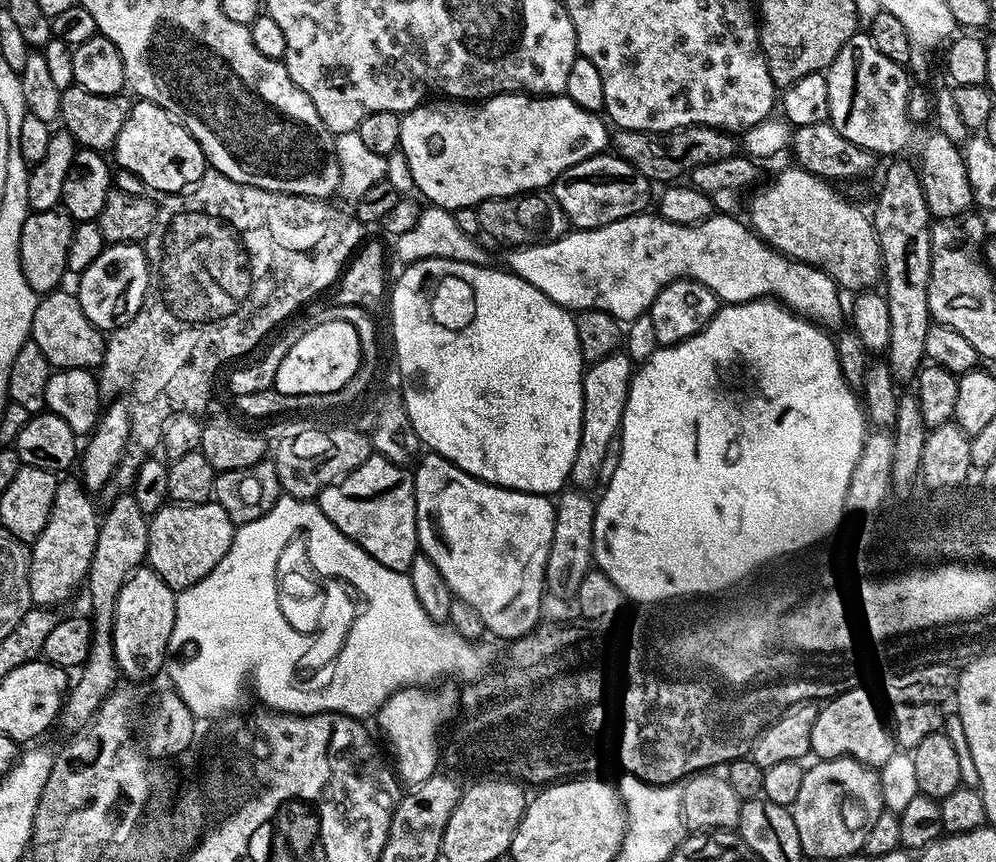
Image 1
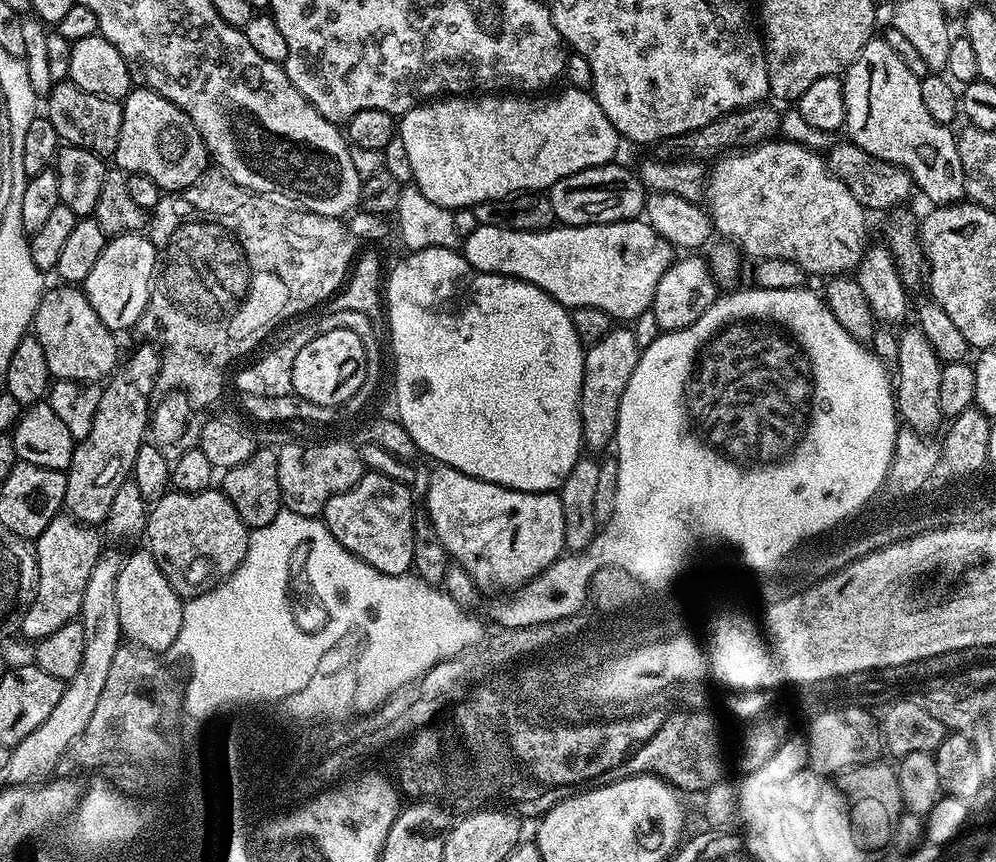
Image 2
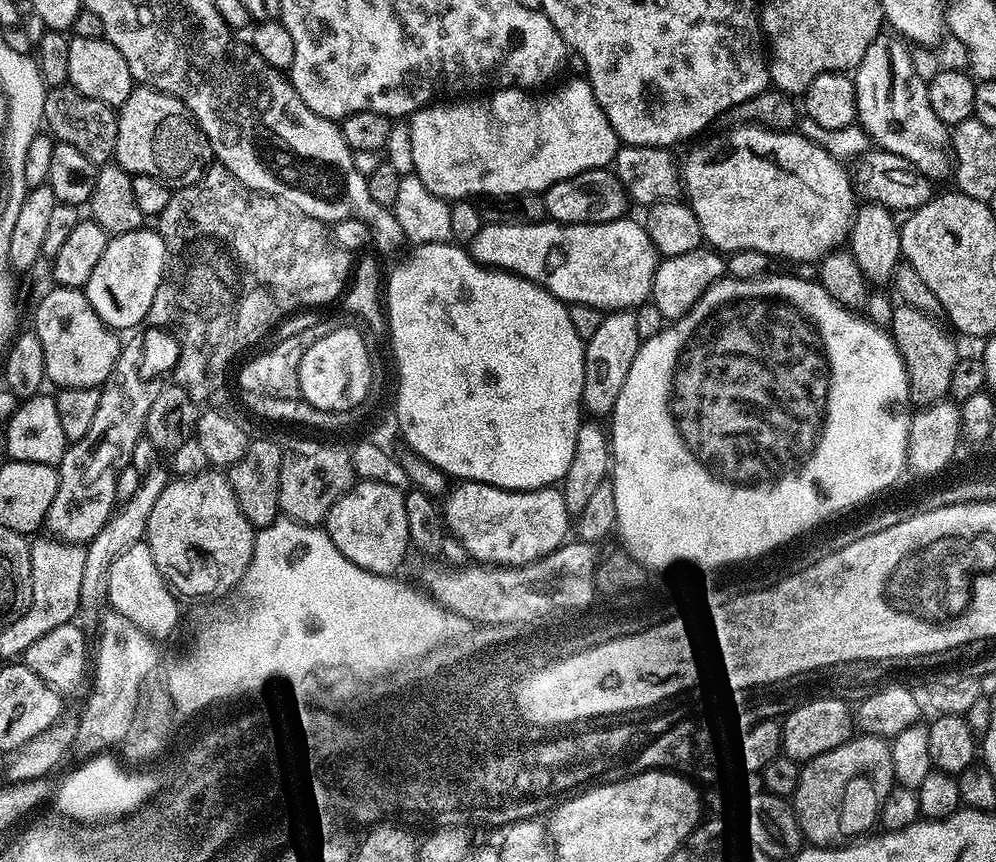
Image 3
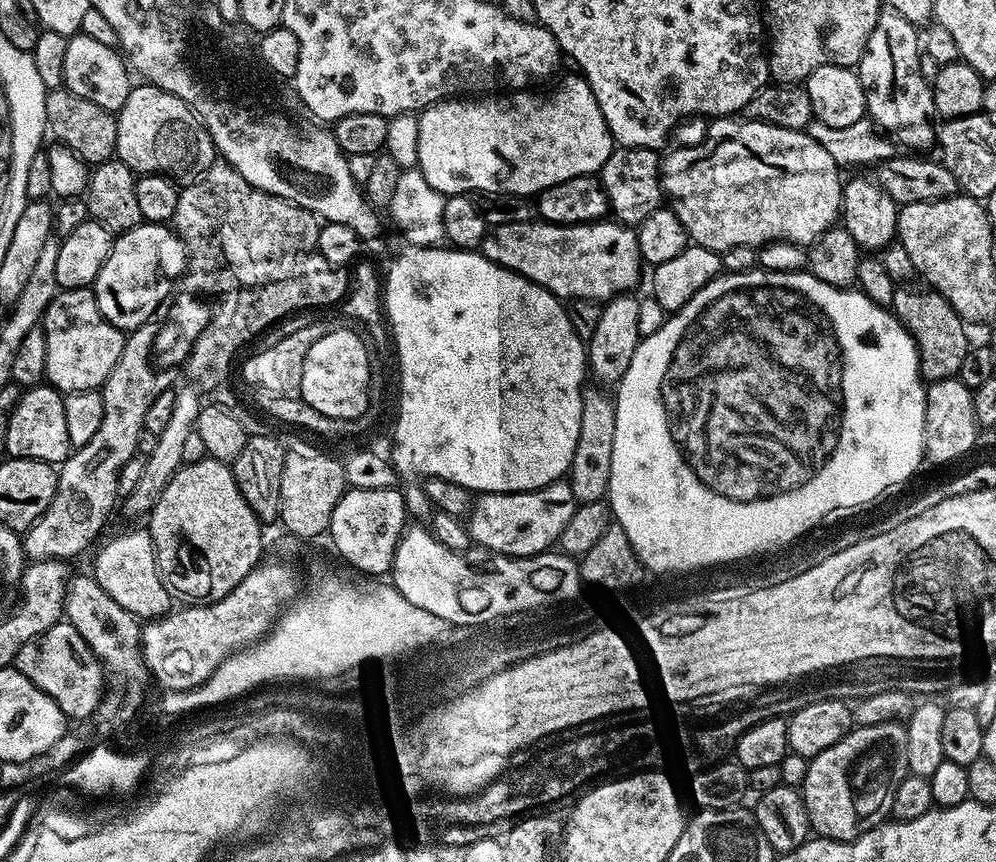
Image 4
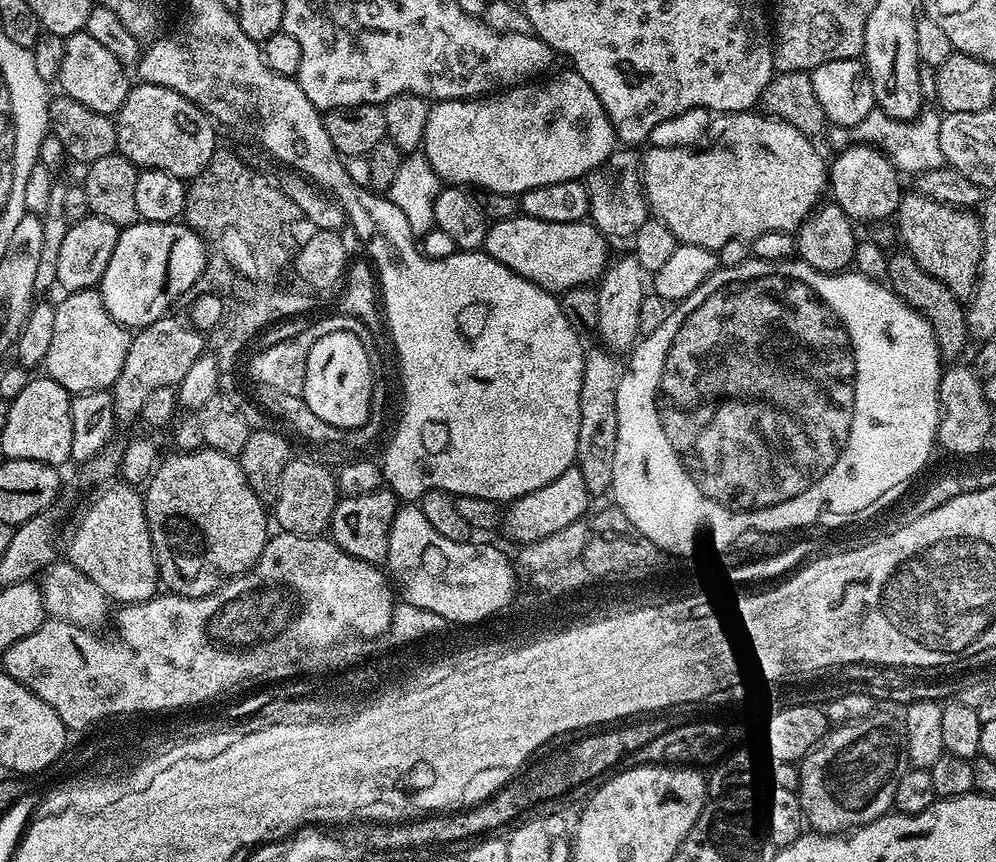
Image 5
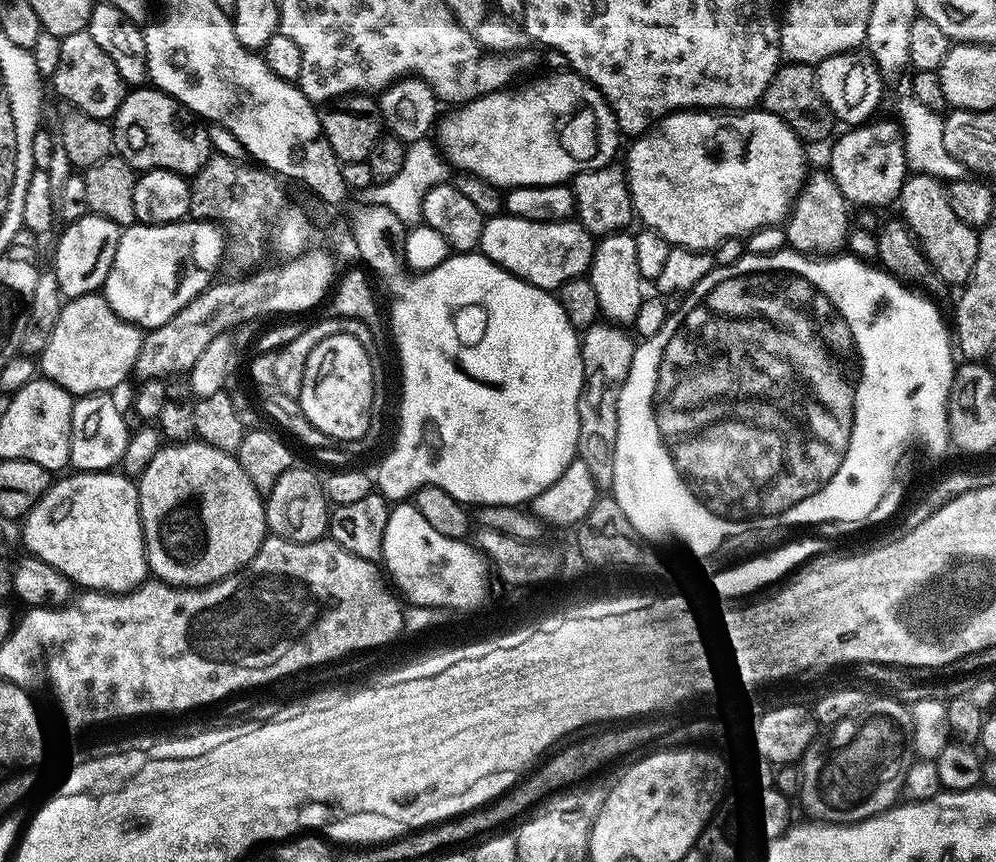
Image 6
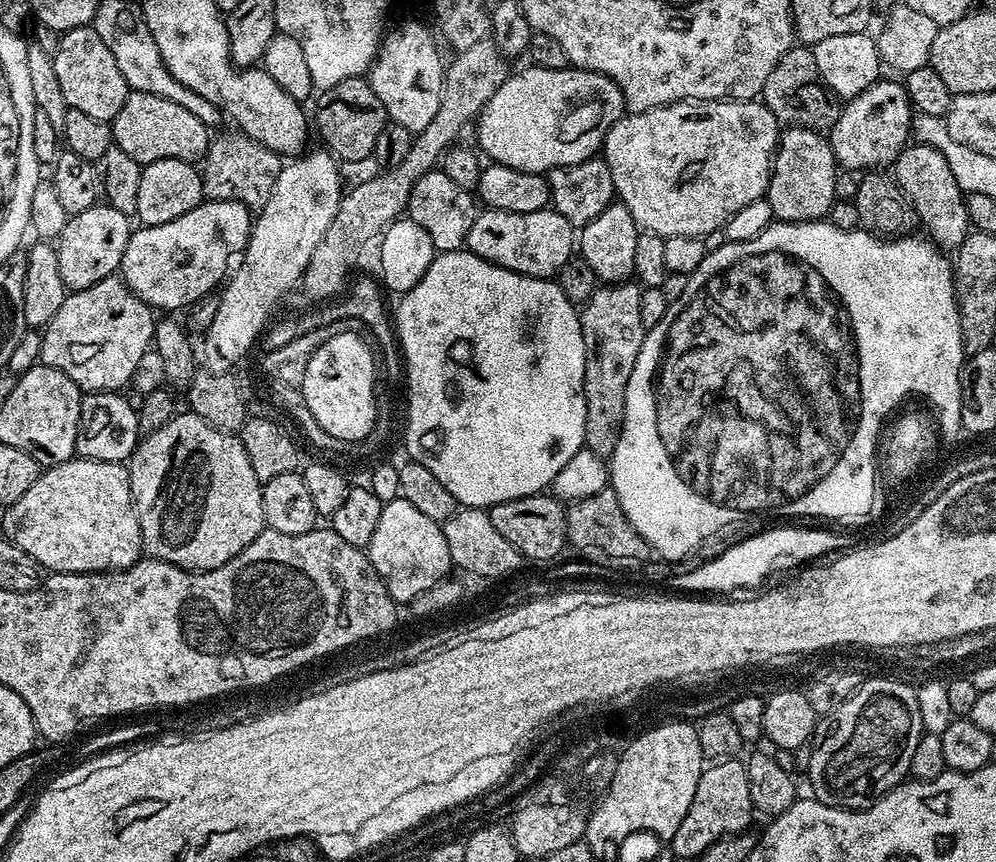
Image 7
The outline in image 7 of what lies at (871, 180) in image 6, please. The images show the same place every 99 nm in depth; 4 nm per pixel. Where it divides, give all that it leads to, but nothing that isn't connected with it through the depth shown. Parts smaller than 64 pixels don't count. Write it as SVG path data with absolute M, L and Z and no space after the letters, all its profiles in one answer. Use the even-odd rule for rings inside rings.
M881 78L860 96L855 96L843 105L840 117L836 119L836 125L830 130L832 149L836 155L836 163L841 169L844 168L868 168L864 170L884 170L887 166L895 165L900 157L900 151L909 143L912 131L912 118L914 109L908 101L908 90L903 83L896 80Z

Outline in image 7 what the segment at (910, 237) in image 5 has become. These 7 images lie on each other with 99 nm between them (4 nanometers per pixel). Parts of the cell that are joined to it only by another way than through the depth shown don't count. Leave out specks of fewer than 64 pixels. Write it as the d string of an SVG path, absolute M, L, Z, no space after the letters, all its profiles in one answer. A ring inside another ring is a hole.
M916 142L900 151L894 171L894 182L914 206L921 225L925 229L928 227L927 239L941 250L959 249L970 235L968 205L965 197L957 191L956 179L950 166L946 166L946 158L942 158L942 154L928 144Z

